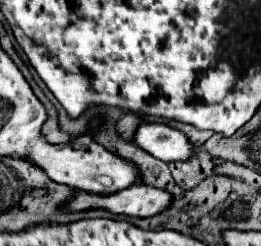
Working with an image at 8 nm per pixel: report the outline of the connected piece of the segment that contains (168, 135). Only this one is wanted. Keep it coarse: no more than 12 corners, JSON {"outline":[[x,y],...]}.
{"outline":[[139,123],[131,141],[167,163],[187,161],[193,145],[179,129]]}

